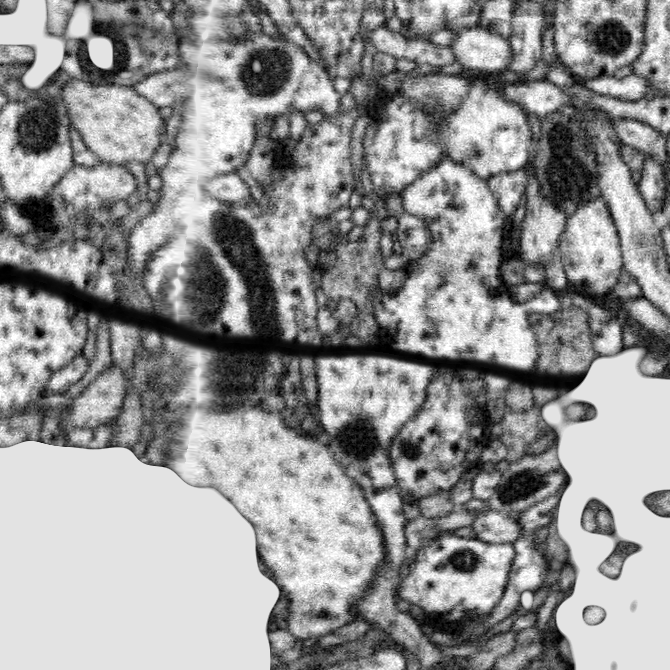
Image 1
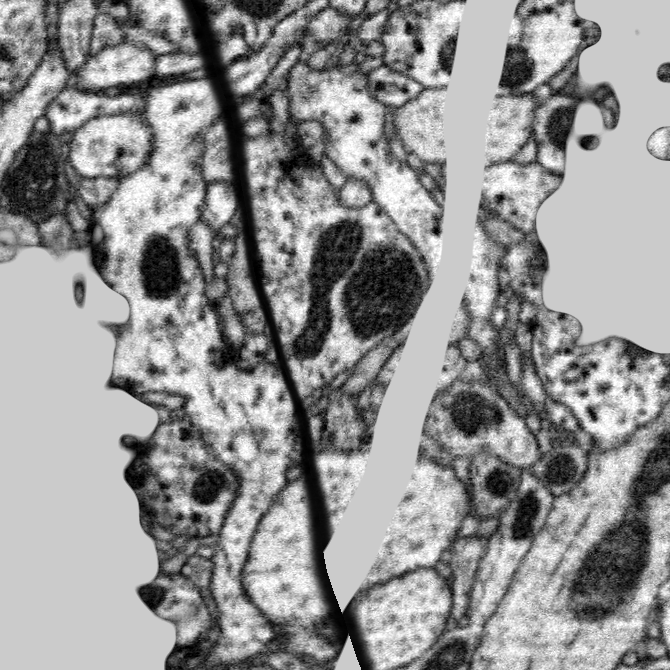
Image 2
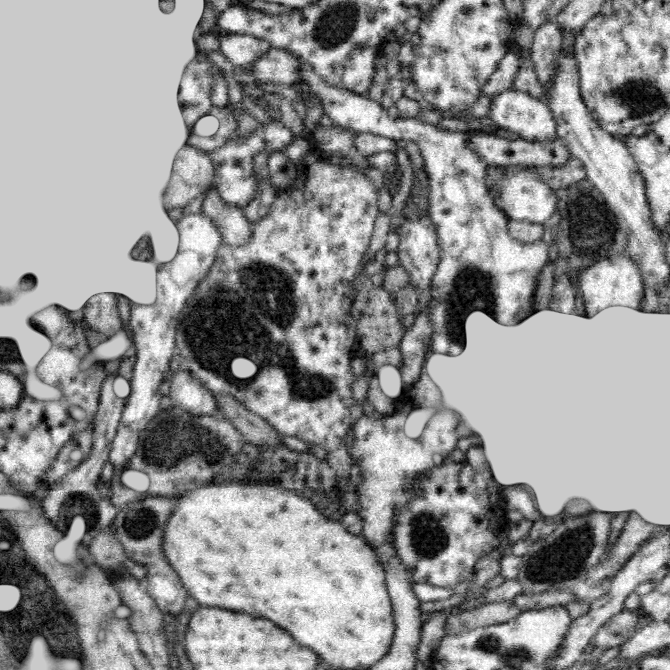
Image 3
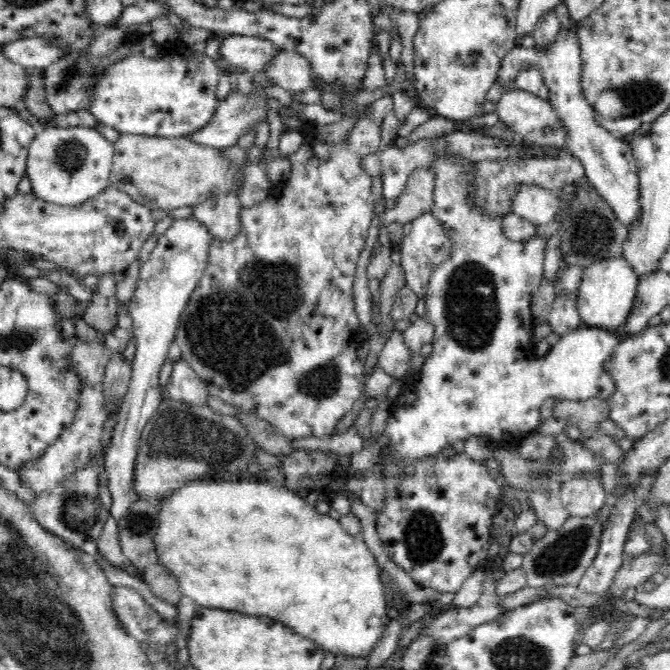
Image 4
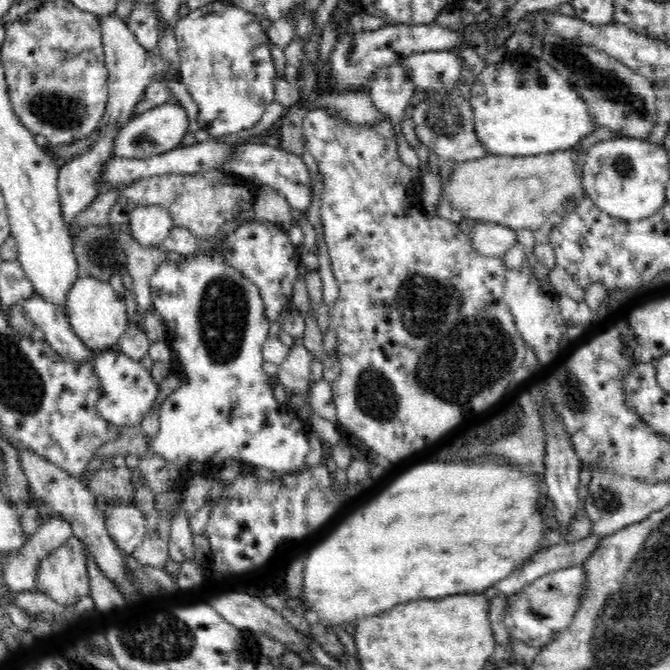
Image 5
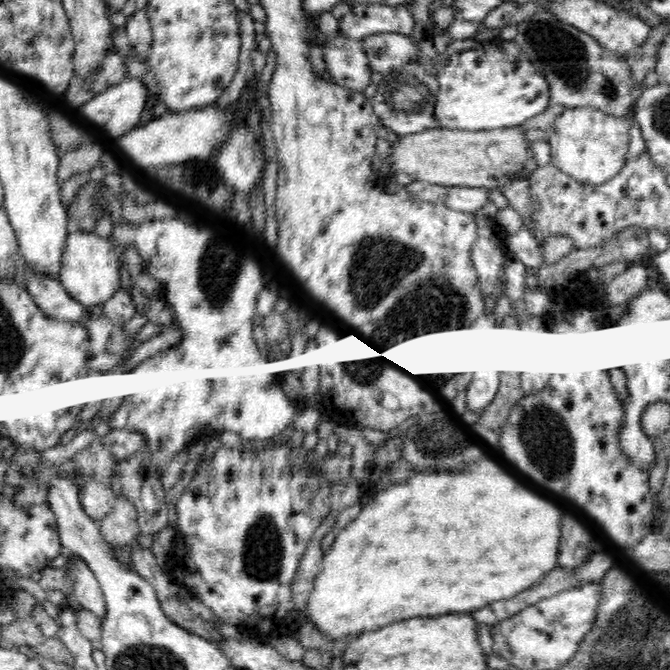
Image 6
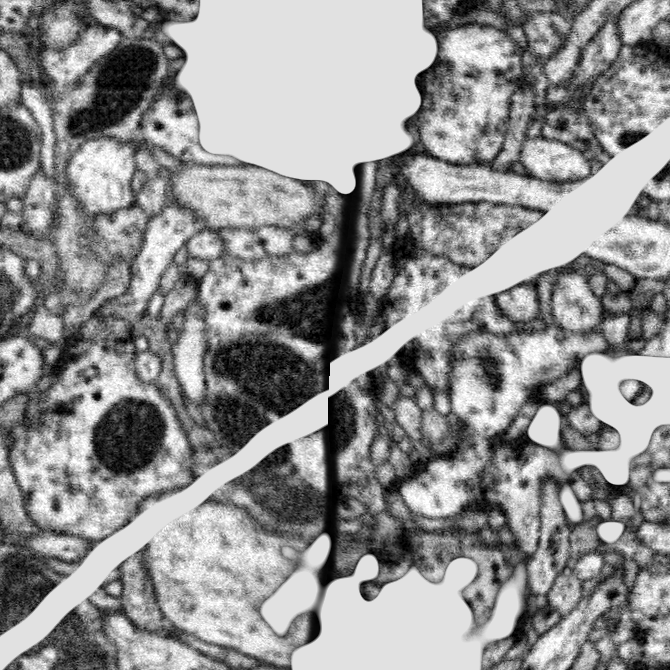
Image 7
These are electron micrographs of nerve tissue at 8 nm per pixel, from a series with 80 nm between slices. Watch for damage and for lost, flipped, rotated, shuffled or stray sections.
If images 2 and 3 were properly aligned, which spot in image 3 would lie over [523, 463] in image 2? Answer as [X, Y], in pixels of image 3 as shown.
[117, 504]

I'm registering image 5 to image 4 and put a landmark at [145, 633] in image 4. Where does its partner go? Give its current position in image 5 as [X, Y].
[540, 620]

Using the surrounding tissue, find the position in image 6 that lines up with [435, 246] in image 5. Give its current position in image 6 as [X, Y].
[392, 211]

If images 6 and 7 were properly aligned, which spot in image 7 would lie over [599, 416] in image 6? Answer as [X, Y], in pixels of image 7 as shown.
[74, 409]

